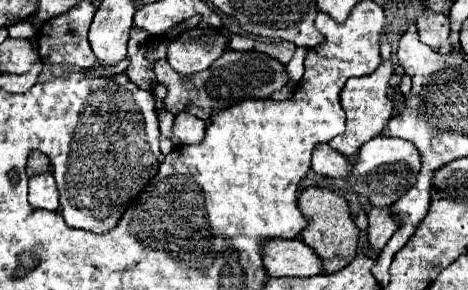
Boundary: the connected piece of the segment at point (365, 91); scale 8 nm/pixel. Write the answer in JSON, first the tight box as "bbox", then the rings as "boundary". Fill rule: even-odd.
{"bbox":[328,35,392,157],"boundary":[[[384,35],[384,39],[380,39],[380,45],[382,45],[382,57],[384,57],[384,65],[380,65],[380,69],[376,69],[374,73],[370,75],[364,75],[364,77],[356,77],[356,79],[350,79],[342,93],[340,93],[340,105],[346,113],[346,131],[334,139],[328,141],[328,145],[332,149],[336,149],[338,153],[342,153],[344,157],[352,157],[358,153],[358,149],[380,135],[382,127],[386,125],[388,117],[392,117],[392,101],[388,99],[386,95],[386,89],[388,89],[388,81],[390,81],[390,75],[392,75],[392,61],[390,61],[390,43]]]}

